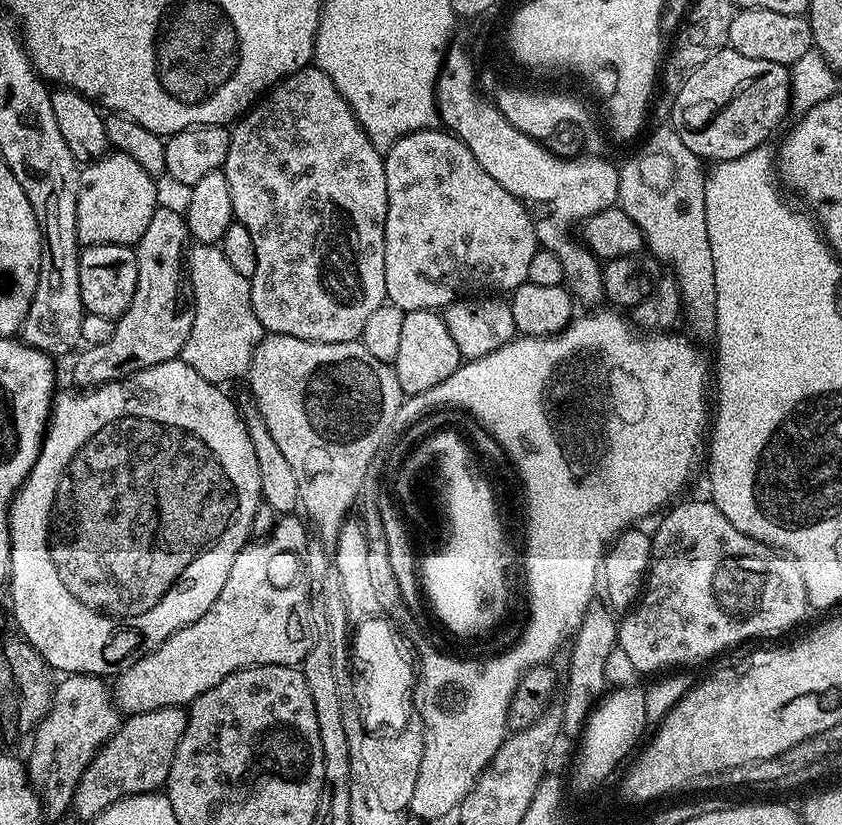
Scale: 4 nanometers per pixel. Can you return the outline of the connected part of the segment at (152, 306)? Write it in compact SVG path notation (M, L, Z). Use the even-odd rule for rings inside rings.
M157 207L154 218L150 218L150 226L146 226L146 234L142 234L140 241L134 245L138 266L134 298L116 320L114 338L110 338L106 346L85 347L75 357L72 380L77 389L100 388L144 368L179 357L192 325L192 309L186 295L189 247L187 219L172 208Z

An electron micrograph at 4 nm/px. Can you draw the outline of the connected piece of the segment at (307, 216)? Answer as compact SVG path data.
M315 66L301 68L293 76L285 76L263 98L235 121L231 129L230 150L222 169L226 182L230 186L230 202L235 223L250 230L254 238L254 254L258 254L258 266L250 277L252 285L252 305L258 322L265 333L273 336L293 336L303 340L313 340L329 344L330 342L350 342L360 340L363 326L374 310L386 304L386 242L384 241L384 223L386 222L386 170L381 149L368 137L350 106L338 94L334 82L324 71Z

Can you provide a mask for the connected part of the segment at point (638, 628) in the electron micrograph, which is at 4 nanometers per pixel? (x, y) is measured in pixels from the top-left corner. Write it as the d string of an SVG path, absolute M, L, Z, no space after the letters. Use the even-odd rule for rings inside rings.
M711 499L688 500L685 504L680 503L673 503L659 517L659 520L661 519L660 525L657 526L656 532L653 531L651 533L652 561L648 563L648 575L640 598L623 613L624 621L622 618L618 624L618 647L626 652L627 657L630 658L631 665L634 666L634 670L639 674L646 674L646 672L658 672L656 674L660 674L665 670L679 669L681 666L692 666L688 664L700 664L703 660L708 660L711 656L716 656L719 652L724 652L727 648L732 648L735 644L742 643L743 640L760 640L763 636L780 636L783 632L790 631L807 612L810 612L808 595L806 594L806 582L802 582L800 567L791 558L784 555L779 548L772 548L769 544L764 544L760 540L755 540L746 534L742 534L742 530L738 530L734 526L734 522L730 522L726 518L726 514L722 514L722 510L718 510L718 506L712 503Z

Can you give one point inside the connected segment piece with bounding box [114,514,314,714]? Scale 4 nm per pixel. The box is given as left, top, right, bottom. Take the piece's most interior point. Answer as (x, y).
(262, 616)

